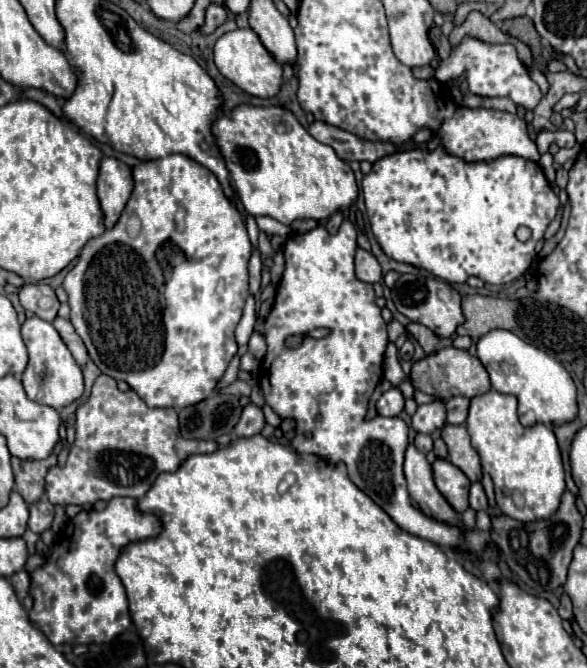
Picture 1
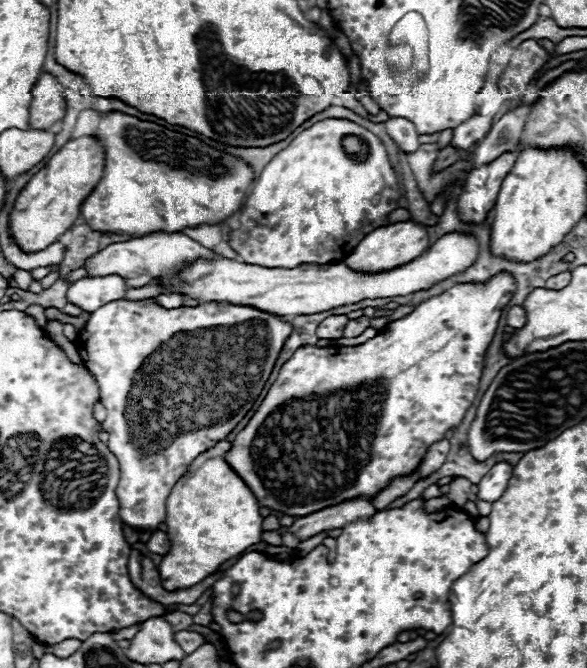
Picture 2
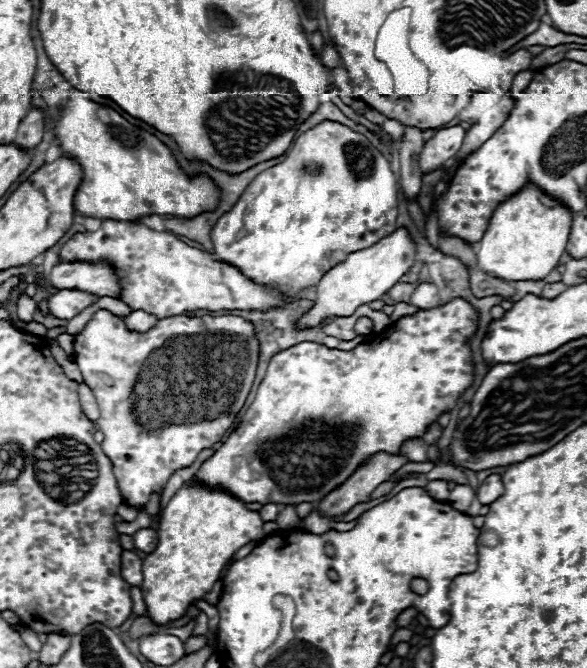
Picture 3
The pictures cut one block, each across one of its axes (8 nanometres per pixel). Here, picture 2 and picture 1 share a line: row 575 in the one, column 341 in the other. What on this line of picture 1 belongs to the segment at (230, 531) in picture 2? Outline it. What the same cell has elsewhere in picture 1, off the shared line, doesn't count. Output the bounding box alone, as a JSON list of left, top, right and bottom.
[214,106,358,249]

